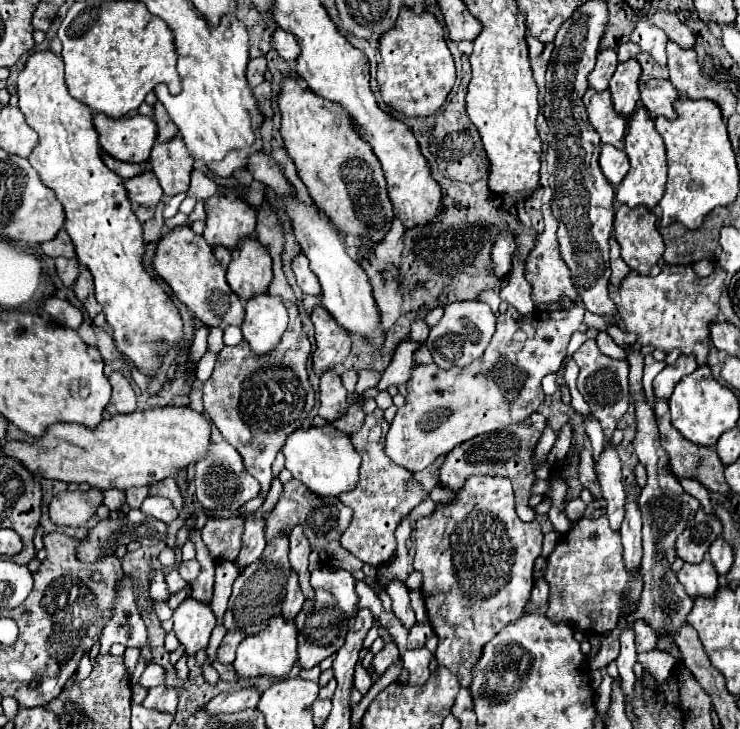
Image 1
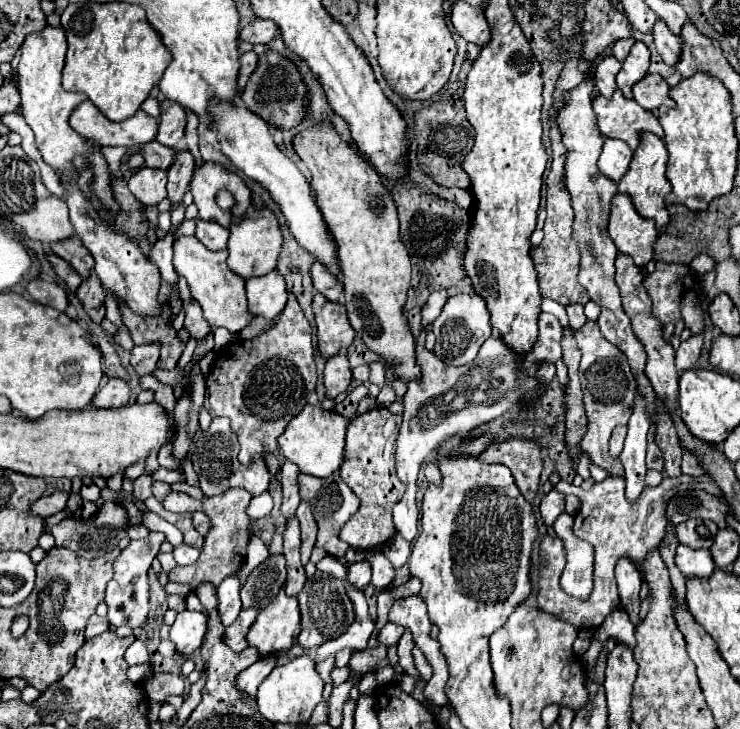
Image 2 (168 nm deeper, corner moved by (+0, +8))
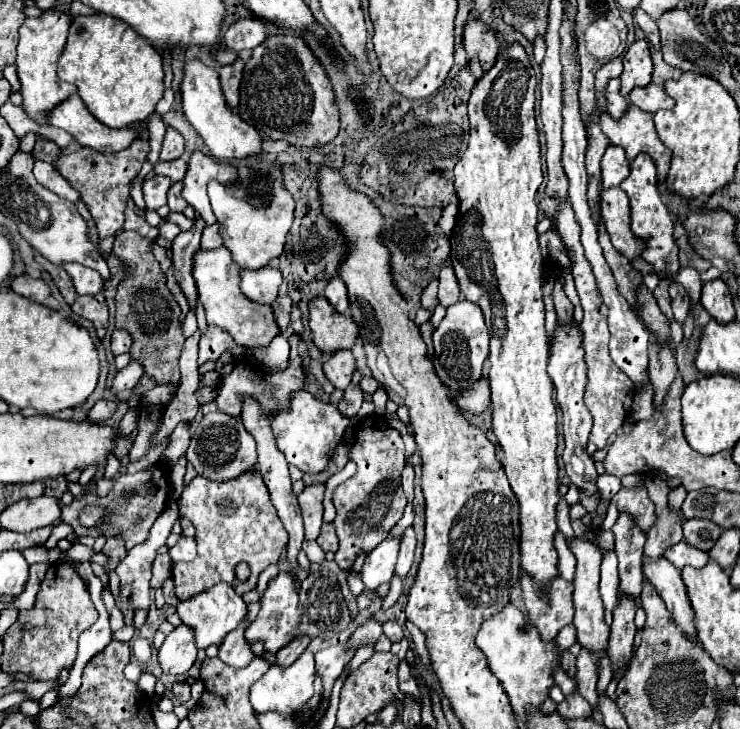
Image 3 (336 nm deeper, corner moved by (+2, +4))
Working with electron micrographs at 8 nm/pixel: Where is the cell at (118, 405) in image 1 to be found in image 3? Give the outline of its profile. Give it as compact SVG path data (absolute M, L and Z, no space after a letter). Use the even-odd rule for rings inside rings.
M102 398L102 400L98 400L98 402L92 406L92 410L88 412L88 420L90 420L90 422L106 422L114 412L116 412L116 402Z

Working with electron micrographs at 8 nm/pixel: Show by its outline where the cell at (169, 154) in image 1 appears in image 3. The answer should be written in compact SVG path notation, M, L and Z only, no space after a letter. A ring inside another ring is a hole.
M174 182L168 190L168 208L170 212L182 212L188 202L182 198L182 182Z

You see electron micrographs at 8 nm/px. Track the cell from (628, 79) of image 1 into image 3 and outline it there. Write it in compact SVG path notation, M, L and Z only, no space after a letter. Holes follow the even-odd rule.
M636 40L624 54L624 72L620 74L622 96L628 98L630 90L648 84L652 78L652 60L646 40Z

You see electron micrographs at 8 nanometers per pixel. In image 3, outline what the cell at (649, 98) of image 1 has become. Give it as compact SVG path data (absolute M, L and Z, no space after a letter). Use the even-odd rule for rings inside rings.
M648 84L644 88L634 88L630 92L630 100L632 104L636 104L640 110L644 112L658 112L662 108L674 108L674 100L666 96L664 92L664 86L658 86L658 84Z

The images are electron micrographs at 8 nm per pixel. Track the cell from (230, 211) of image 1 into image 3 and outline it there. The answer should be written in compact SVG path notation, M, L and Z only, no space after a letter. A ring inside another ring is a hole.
M194 152L188 162L182 196L202 216L202 220L206 224L216 222L214 212L210 210L208 196L206 196L206 186L210 180L218 180L222 184L232 184L238 180L238 174L236 174L234 166L230 166L226 162L212 160L210 156L206 156L202 152Z

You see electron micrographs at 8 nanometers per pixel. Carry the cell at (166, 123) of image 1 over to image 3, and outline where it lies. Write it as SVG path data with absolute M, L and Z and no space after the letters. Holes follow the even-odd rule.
M168 126L166 128L166 138L162 142L162 150L160 150L160 160L174 160L174 158L180 158L184 152L184 138L182 134Z

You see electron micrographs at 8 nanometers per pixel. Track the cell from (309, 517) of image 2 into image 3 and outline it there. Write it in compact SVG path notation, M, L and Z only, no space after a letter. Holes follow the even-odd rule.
M306 486L304 492L298 496L298 504L304 518L304 540L314 542L320 536L322 526L322 498L324 486Z

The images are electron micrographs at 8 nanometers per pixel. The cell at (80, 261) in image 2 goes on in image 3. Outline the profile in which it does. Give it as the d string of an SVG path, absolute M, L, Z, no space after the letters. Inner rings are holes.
M62 264L62 268L72 278L78 294L98 294L98 292L102 292L102 278L96 270L84 268L80 264Z

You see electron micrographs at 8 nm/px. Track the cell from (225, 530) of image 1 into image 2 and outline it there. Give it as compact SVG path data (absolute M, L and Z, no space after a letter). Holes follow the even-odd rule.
M194 512L194 514L192 514L192 524L194 524L194 528L196 528L202 536L210 530L210 518L208 518L204 512Z

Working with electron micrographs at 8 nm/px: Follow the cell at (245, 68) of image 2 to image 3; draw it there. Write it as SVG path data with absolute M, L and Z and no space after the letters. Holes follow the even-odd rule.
M236 60L234 64L230 66L222 66L218 70L220 74L220 82L222 82L222 92L224 92L224 98L228 102L230 108L234 108L238 104L238 88L240 88L240 80L242 80L242 70L244 70L244 60Z

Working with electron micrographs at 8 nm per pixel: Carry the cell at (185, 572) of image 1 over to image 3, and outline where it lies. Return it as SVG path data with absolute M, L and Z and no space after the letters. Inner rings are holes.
M182 536L174 548L170 548L174 562L192 562L196 558L196 540Z

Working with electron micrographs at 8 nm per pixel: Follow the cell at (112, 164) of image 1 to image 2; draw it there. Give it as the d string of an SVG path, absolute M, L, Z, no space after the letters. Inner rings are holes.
M152 140L152 142L148 142L148 144L144 146L142 156L146 158L146 166L150 166L150 168L160 168L160 170L168 170L168 168L172 166L172 162L174 162L174 156L176 156L174 152L176 152L176 150L166 148L166 146L158 144L156 140Z

